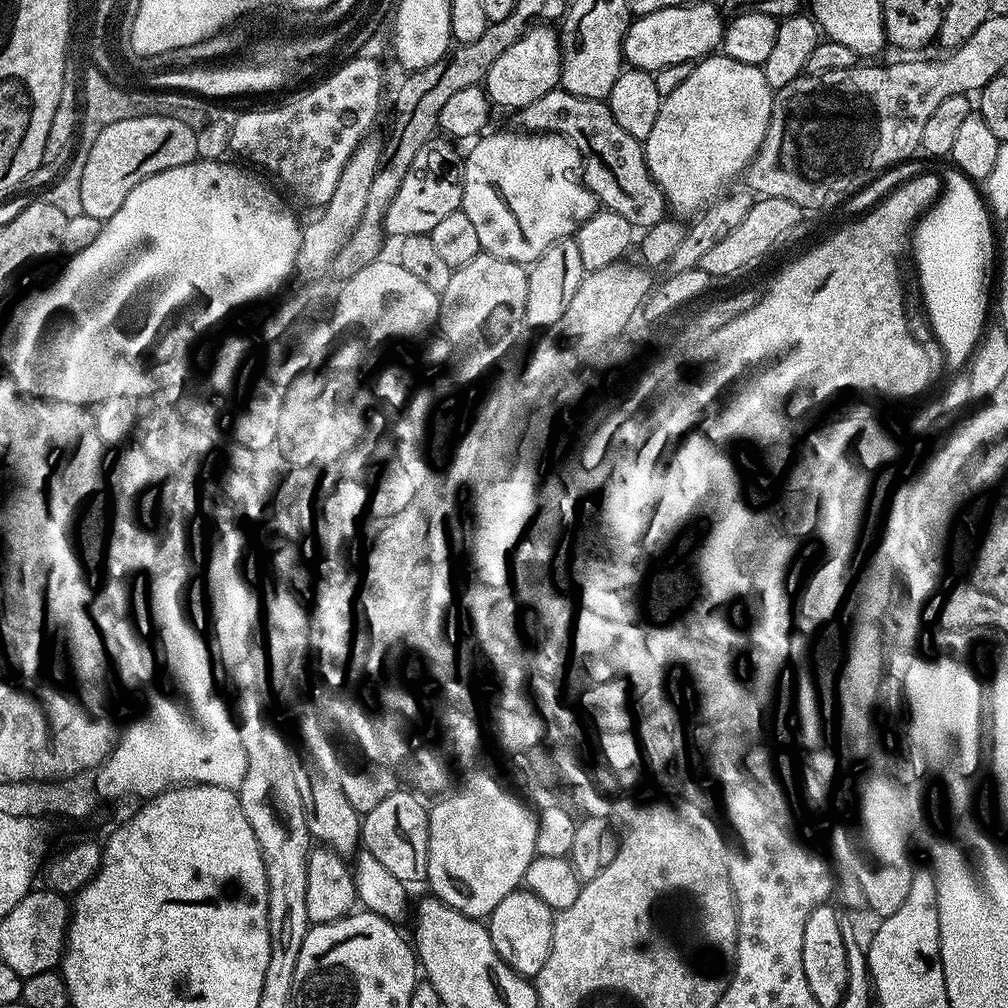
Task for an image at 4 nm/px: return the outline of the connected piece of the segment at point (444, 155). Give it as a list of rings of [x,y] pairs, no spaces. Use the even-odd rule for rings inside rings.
[[[433,138],[422,146],[422,150],[418,150],[414,166],[410,166],[406,177],[402,178],[402,186],[398,188],[394,202],[390,202],[390,210],[386,210],[384,215],[384,231],[389,237],[430,234],[446,218],[446,214],[457,211],[463,205],[464,156],[455,146],[451,139]]]

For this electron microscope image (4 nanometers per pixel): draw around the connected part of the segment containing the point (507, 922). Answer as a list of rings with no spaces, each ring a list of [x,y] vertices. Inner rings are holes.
[[[519,888],[507,895],[488,917],[487,929],[494,948],[515,972],[535,974],[540,972],[549,956],[555,915],[546,902],[528,889]]]

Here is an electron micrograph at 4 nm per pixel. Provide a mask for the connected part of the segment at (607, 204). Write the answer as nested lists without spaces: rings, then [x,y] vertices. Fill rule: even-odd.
[[[557,86],[542,94],[538,102],[530,102],[530,106],[519,109],[518,116],[521,129],[559,132],[576,145],[582,157],[582,179],[607,211],[622,214],[622,218],[626,218],[626,222],[630,222],[636,230],[647,230],[665,219],[664,191],[650,174],[643,143],[630,138],[630,134],[614,122],[614,114],[610,114],[605,101],[578,98],[578,94],[570,94]]]

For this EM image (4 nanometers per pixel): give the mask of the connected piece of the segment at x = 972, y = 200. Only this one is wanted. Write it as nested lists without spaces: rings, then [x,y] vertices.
[[[955,166],[943,173],[942,191],[936,197],[936,203],[920,217],[914,229],[914,244],[915,240],[920,292],[928,307],[932,332],[949,366],[953,370],[963,369],[973,359],[986,328],[984,319],[988,316],[988,304],[990,308],[988,267],[991,264],[993,267],[998,240],[981,189]]]

